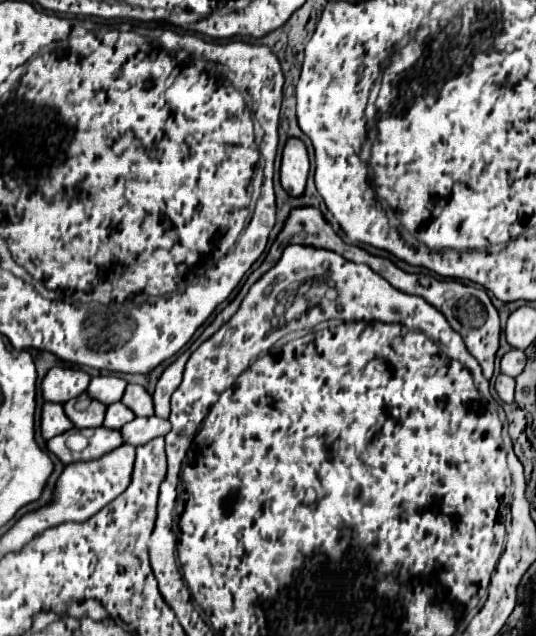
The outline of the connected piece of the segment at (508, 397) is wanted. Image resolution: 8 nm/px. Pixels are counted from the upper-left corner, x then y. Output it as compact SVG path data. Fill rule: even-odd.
M498 375L496 377L496 393L504 403L512 403L514 401L514 379L508 375Z

